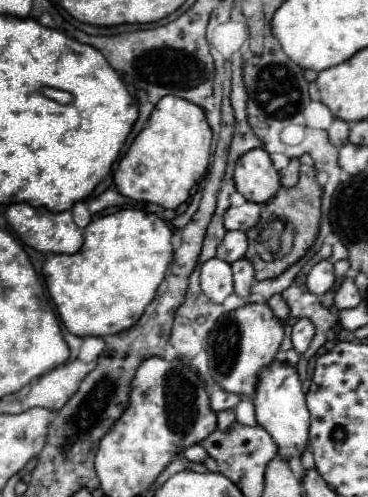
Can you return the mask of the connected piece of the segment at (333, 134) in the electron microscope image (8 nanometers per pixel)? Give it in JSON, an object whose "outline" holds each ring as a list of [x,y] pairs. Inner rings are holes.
{"outline":[[[336,118],[336,120],[332,122],[330,130],[328,130],[330,142],[332,142],[336,148],[344,146],[344,144],[348,142],[348,132],[350,132],[350,124],[344,122],[344,120],[340,120],[340,118]]]}

